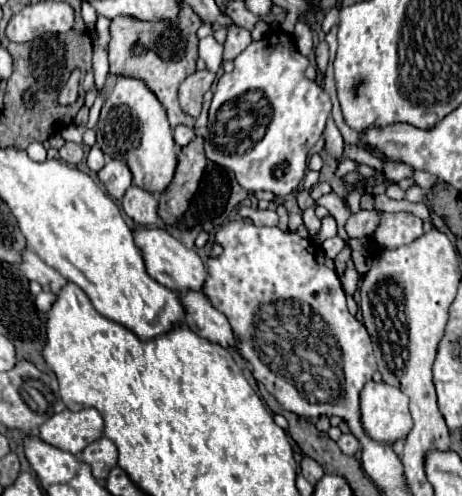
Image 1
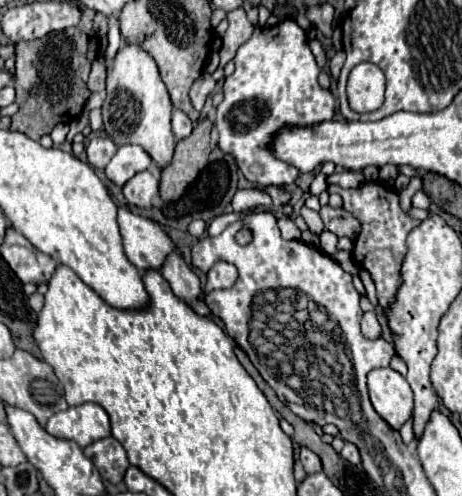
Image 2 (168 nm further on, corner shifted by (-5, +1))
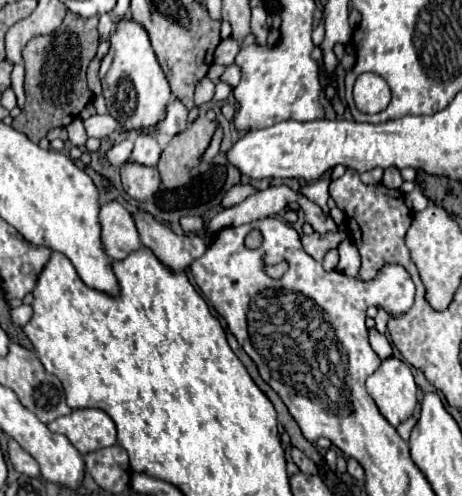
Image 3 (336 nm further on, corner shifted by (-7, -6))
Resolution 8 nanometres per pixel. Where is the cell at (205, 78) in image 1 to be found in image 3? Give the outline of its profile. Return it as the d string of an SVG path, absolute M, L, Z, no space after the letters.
M204 77L204 79L196 85L196 97L194 97L196 107L200 107L200 105L212 101L212 97L214 97L214 83Z

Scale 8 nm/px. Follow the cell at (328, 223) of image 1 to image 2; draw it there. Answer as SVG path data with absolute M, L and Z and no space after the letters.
M322 232L320 234L320 250L328 256L336 254L336 244L338 244L338 236L334 236L332 232Z

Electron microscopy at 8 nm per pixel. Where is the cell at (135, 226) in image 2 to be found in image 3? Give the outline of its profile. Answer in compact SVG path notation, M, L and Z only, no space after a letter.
M110 201L100 207L100 223L102 241L112 261L122 261L142 247L132 215L118 201Z

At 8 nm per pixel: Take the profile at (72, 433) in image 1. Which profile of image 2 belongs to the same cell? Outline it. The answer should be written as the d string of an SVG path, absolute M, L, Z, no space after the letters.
M88 402L54 414L46 424L46 432L56 438L74 440L80 448L86 448L94 440L110 436L110 420L102 406Z

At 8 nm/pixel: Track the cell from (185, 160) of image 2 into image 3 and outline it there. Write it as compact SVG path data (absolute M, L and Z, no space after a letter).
M208 111L168 143L158 161L160 179L166 189L184 187L192 179L192 169L198 169L216 127L216 115L214 111Z

